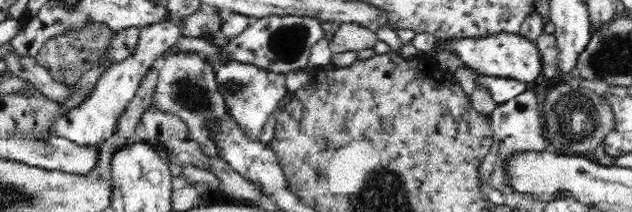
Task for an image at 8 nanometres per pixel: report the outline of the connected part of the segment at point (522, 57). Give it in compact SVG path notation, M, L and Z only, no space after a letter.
M519 34L488 35L484 39L442 38L437 39L433 52L450 50L469 66L484 76L497 76L498 78L514 78L532 86L538 76L543 74L543 60L540 59L540 51L534 41L526 39Z

